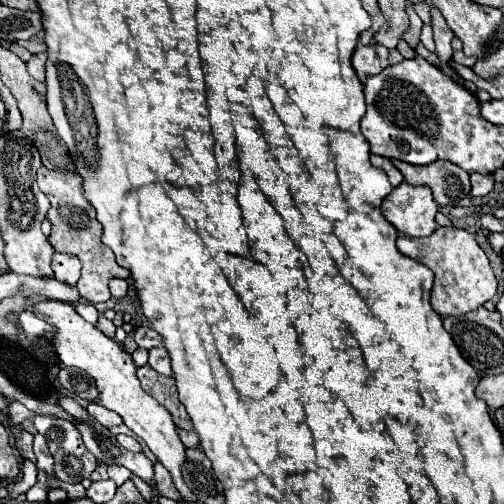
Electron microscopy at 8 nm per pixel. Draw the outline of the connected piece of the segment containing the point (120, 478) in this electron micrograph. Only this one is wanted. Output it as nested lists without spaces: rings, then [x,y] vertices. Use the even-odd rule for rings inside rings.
[[[109,466],[109,478],[117,484],[117,486],[121,486],[121,484],[125,484],[127,480],[131,480],[131,472],[127,470],[127,468],[123,468],[123,466]]]

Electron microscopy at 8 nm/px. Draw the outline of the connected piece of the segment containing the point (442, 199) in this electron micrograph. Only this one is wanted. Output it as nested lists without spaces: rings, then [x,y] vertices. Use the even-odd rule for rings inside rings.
[[[393,160],[393,164],[399,168],[407,184],[425,184],[431,188],[435,202],[441,206],[455,204],[457,200],[469,196],[471,184],[469,184],[469,174],[461,170],[453,162],[437,160],[427,166],[413,166],[401,160]]]

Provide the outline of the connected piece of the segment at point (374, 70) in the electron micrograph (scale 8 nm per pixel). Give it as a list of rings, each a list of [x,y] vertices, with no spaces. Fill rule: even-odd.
[[[377,42],[367,44],[367,46],[357,46],[355,52],[353,52],[353,60],[351,62],[353,62],[353,68],[355,68],[357,76],[361,78],[361,82],[365,82],[363,80],[365,76],[379,74],[383,70],[381,58],[375,52],[375,46],[377,46]]]

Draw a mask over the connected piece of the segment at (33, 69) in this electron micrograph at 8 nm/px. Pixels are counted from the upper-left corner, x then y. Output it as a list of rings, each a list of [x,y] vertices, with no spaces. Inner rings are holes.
[[[33,54],[31,60],[27,62],[29,74],[39,82],[45,82],[45,62],[47,62],[47,54]]]

